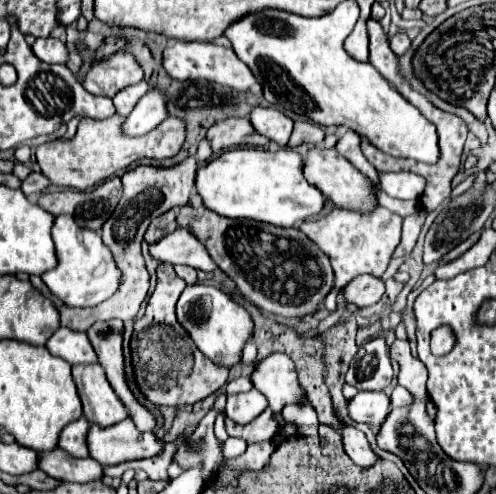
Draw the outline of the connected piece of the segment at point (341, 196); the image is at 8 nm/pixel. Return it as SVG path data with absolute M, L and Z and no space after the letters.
M312 148L308 156L304 158L304 178L320 188L320 192L330 198L340 208L350 208L356 212L370 212L376 208L376 194L372 190L372 184L366 176L362 176L342 154L338 154L334 148Z

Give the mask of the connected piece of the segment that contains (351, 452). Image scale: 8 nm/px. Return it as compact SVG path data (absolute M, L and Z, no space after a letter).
M342 422L342 446L344 446L344 452L352 458L352 462L362 466L362 468L372 466L376 462L376 458L378 458L372 452L366 434L356 430L354 426L344 424L344 422Z

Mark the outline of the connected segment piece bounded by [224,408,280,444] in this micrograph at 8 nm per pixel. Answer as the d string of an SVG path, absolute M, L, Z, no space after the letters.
M268 408L266 412L262 412L256 420L248 422L246 426L240 426L232 420L226 420L226 432L228 436L236 436L236 438L244 438L248 444L252 442L264 442L264 440L274 440L280 434L280 424L274 416L274 412Z

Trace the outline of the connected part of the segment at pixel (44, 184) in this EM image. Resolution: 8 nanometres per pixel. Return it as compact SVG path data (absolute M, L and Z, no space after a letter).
M32 172L32 174L22 182L22 192L24 192L26 196L42 194L42 192L46 192L48 186L50 186L50 180L46 180L44 174L40 174L40 172Z

